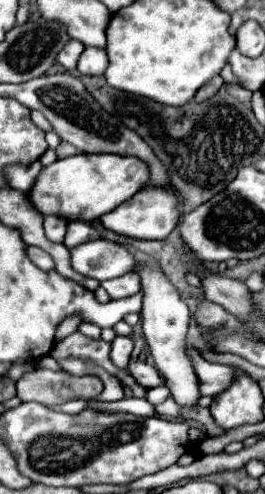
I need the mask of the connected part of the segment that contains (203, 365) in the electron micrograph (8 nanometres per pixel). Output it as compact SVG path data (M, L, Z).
M188 349L190 359L194 361L194 371L200 385L200 395L218 395L222 393L232 381L232 367L208 363L196 349Z

